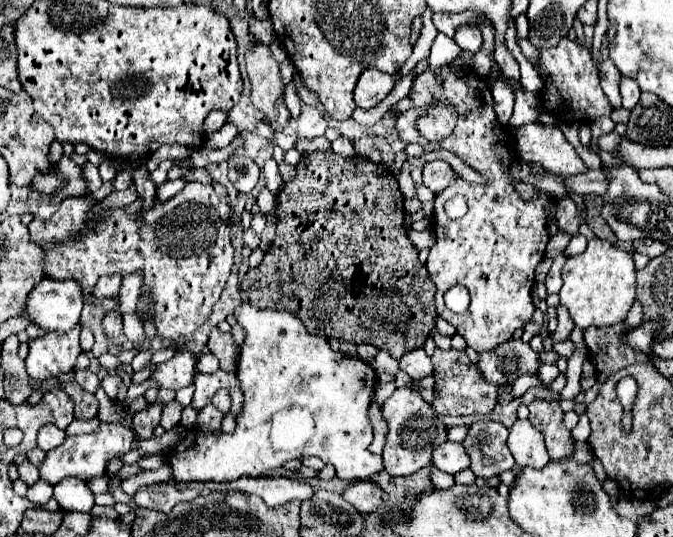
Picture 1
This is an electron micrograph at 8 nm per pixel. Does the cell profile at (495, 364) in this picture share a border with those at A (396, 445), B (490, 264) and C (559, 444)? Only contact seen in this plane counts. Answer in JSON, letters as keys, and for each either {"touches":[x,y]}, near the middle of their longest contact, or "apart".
{"A":"apart","B":{"touches":[497,346]},"C":"apart"}

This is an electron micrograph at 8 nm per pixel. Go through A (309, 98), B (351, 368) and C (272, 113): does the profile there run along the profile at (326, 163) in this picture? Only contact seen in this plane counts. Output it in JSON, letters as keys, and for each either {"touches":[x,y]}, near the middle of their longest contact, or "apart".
{"A":"apart","B":{"touches":[292,314]},"C":"apart"}

